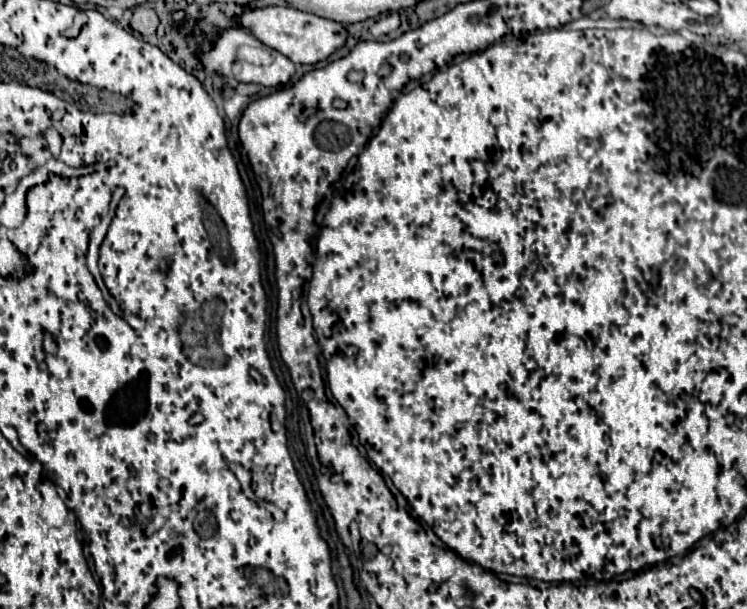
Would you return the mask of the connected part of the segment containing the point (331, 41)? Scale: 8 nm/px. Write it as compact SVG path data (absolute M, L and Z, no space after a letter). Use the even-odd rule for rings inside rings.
M262 7L262 9L250 9L236 17L236 23L244 27L248 33L252 33L256 39L260 39L264 45L276 49L278 53L286 55L294 63L308 63L314 65L322 59L326 59L330 53L340 49L348 37L348 31L342 23L328 21L324 17L316 17L312 13L298 11L294 7Z

